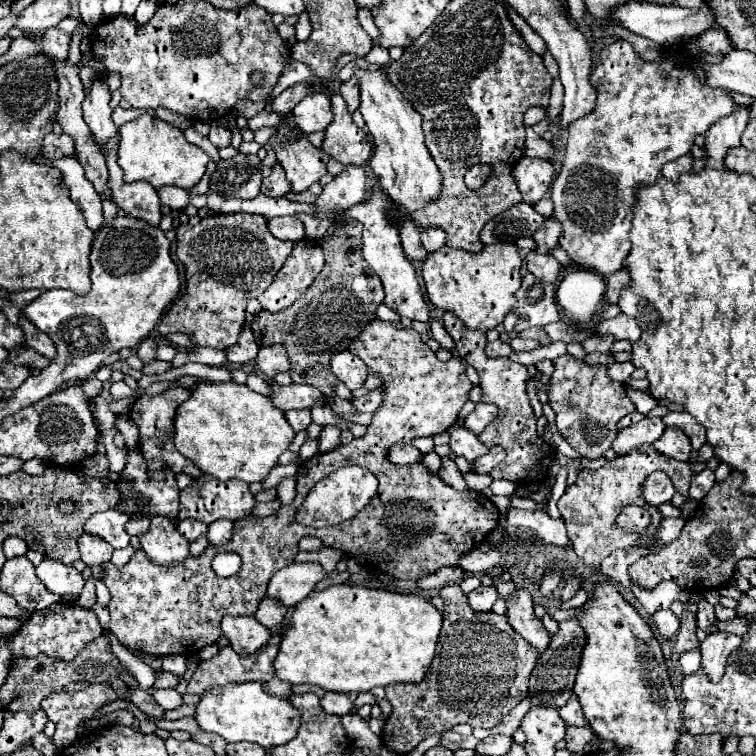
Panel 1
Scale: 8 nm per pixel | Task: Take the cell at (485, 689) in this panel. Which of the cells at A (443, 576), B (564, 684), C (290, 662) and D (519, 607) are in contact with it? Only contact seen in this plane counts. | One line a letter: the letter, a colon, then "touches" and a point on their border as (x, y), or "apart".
A: touches (447, 584)
B: touches (531, 674)
C: touches (431, 660)
D: touches (521, 635)

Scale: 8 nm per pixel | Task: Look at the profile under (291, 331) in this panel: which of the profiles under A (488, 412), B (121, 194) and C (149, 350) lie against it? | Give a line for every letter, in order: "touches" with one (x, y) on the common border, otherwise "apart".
A: apart
B: apart
C: apart

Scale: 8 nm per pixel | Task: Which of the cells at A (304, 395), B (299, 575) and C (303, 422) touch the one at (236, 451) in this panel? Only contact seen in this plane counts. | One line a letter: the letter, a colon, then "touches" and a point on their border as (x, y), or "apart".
A: touches (275, 405)
B: apart
C: touches (289, 423)

